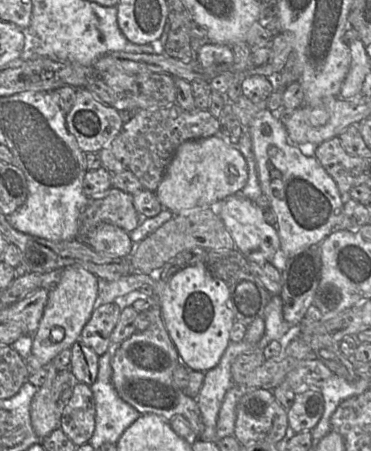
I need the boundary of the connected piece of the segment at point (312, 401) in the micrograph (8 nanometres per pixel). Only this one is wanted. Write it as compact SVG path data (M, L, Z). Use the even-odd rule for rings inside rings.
M305 390L295 393L294 402L287 410L290 433L311 431L324 413L324 399L319 391Z

